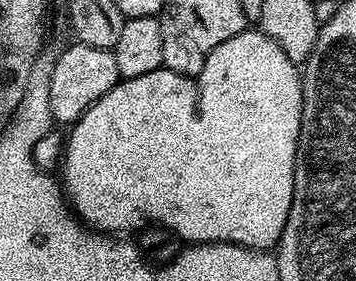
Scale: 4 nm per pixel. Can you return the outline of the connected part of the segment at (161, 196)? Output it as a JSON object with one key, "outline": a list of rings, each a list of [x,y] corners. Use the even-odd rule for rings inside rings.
{"outline":[[[258,28],[241,31],[233,40],[217,44],[205,60],[201,72],[194,77],[178,74],[166,68],[145,72],[145,76],[124,78],[101,100],[94,102],[70,127],[65,138],[65,149],[61,163],[61,185],[64,195],[73,207],[74,213],[90,229],[112,236],[127,236],[143,230],[146,226],[164,226],[176,238],[187,244],[200,242],[232,242],[250,250],[266,250],[278,247],[279,238],[289,216],[293,200],[295,179],[295,153],[299,147],[299,129],[303,115],[303,79],[296,63],[285,56],[283,49],[269,35]]]}

